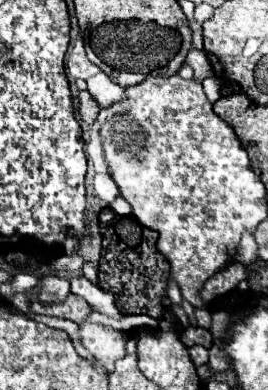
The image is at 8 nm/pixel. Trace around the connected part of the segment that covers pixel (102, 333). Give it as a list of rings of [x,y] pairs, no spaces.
[[[79,324],[79,340],[91,354],[99,354],[105,370],[113,370],[115,360],[125,356],[125,334],[103,324]]]

